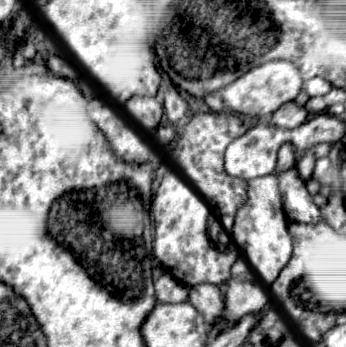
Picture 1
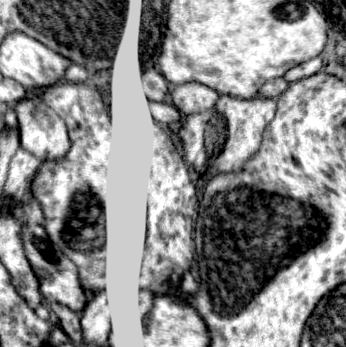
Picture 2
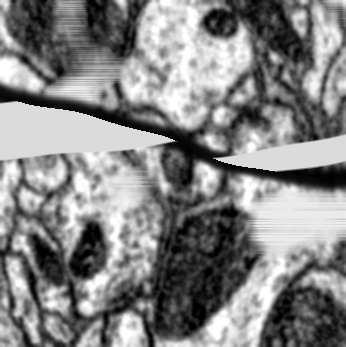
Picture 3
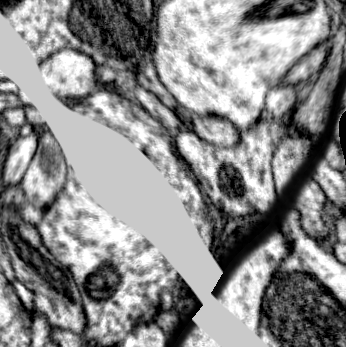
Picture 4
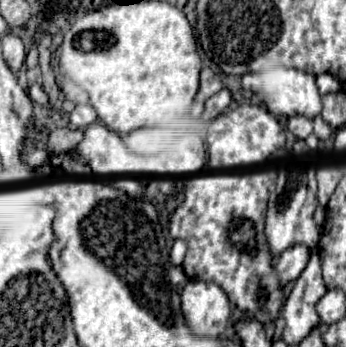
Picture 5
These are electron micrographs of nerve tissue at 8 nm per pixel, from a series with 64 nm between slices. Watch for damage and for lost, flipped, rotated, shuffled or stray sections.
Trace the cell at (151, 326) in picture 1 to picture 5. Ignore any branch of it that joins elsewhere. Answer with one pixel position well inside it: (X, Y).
(206, 310)

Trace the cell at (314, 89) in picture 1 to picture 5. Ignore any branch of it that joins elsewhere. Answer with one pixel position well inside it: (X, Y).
(325, 84)

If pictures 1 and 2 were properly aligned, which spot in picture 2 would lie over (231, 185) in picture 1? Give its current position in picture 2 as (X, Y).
(57, 168)

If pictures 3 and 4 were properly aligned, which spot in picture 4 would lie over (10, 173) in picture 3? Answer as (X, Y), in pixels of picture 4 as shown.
(14, 164)

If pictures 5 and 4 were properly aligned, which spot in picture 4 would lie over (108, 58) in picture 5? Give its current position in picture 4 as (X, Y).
(251, 37)

